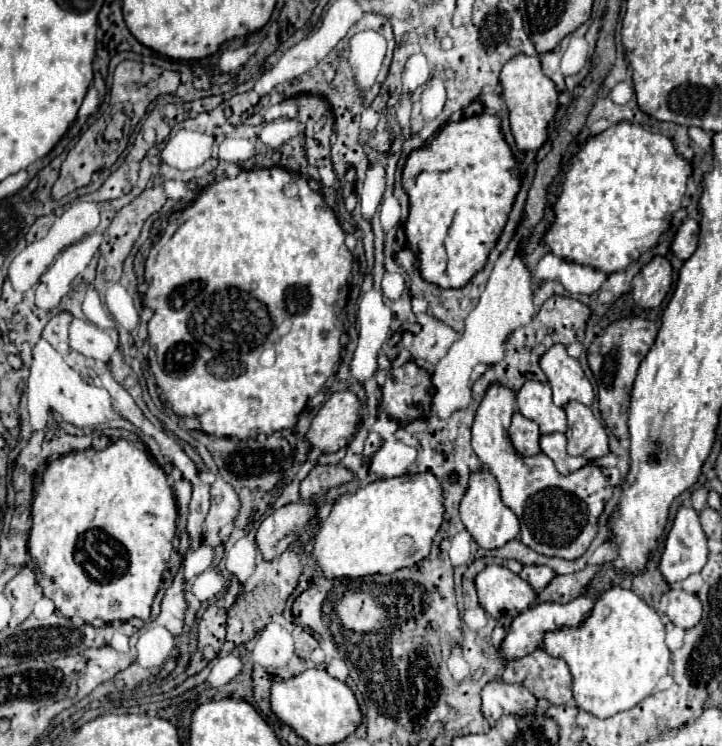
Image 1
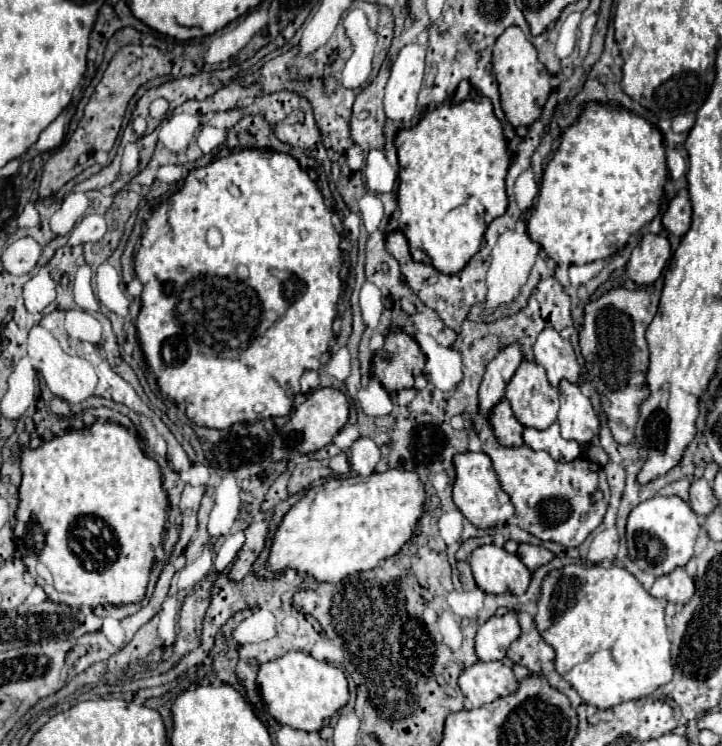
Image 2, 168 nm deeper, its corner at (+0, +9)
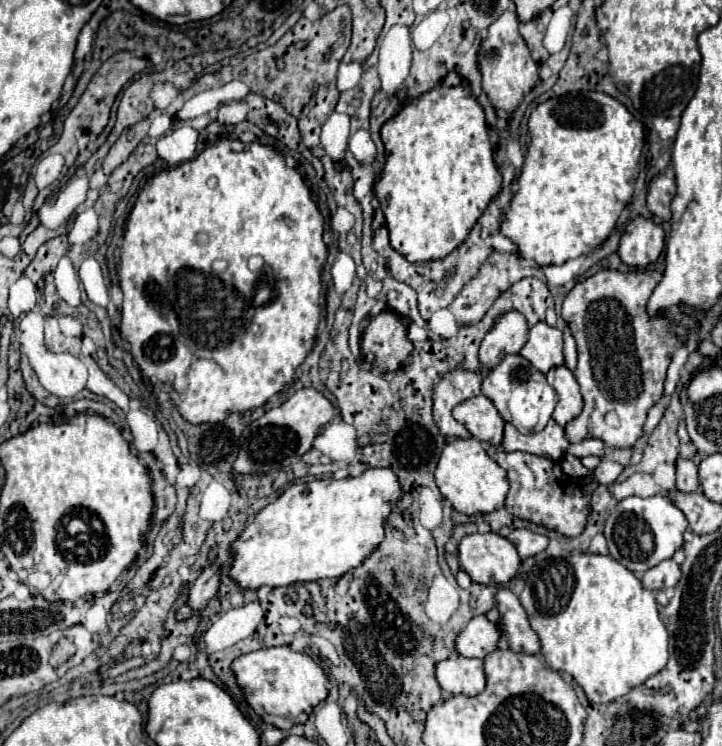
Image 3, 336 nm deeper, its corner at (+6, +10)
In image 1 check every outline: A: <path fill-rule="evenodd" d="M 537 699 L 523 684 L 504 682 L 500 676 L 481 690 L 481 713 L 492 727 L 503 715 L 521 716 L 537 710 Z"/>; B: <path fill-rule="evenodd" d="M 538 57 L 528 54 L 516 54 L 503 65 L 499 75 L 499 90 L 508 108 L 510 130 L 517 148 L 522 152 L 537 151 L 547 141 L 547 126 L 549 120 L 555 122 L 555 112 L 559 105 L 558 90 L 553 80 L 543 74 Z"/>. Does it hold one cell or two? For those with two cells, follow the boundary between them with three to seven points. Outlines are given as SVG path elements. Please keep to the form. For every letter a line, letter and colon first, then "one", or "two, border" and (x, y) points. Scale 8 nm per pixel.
A: one
B: one

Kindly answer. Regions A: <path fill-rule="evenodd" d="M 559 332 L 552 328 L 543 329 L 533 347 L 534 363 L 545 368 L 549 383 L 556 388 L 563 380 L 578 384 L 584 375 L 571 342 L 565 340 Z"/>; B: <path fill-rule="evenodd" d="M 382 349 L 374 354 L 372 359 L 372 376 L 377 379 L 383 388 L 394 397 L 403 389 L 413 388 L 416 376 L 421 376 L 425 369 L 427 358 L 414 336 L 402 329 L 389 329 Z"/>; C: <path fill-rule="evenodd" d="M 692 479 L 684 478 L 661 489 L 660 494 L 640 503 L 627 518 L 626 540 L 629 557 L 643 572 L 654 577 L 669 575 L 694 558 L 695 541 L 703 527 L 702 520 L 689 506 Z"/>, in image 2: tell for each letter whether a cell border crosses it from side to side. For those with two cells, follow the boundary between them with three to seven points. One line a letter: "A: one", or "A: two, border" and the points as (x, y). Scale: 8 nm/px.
A: one
B: one
C: two, border (659, 494), (674, 494), (687, 502)

